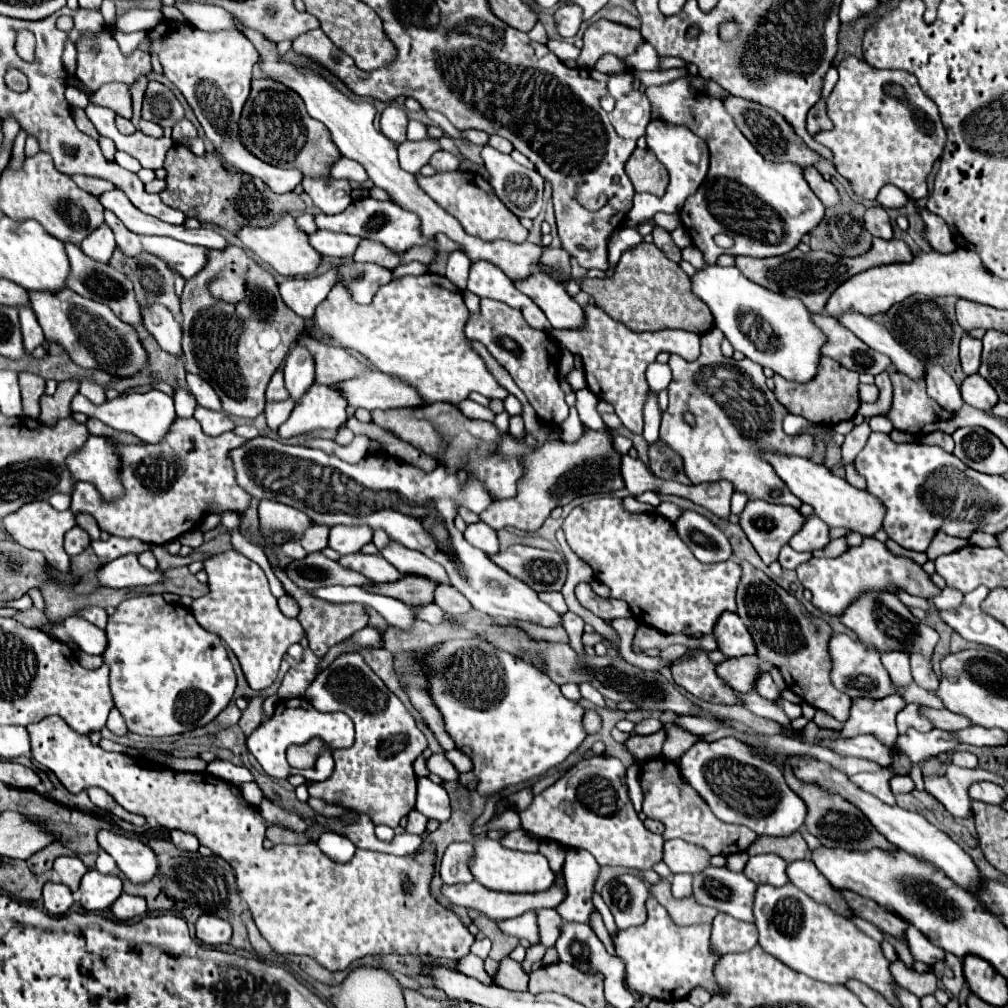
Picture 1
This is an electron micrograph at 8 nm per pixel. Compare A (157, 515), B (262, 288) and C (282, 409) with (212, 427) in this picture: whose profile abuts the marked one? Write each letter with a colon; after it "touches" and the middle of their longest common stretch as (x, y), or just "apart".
A: touches (205, 432)
B: touches (228, 414)
C: apart

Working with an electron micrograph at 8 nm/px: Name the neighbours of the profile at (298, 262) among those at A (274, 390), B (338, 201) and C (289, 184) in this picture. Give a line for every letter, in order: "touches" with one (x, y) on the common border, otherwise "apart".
A: apart
B: apart
C: apart

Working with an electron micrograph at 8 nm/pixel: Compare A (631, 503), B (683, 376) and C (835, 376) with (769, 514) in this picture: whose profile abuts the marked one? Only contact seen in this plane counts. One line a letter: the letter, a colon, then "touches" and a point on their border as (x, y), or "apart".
A: apart
B: touches (774, 502)
C: apart

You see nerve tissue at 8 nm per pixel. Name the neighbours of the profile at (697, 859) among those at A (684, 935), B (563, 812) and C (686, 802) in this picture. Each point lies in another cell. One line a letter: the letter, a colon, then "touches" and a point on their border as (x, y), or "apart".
A: apart
B: touches (662, 850)
C: touches (692, 843)

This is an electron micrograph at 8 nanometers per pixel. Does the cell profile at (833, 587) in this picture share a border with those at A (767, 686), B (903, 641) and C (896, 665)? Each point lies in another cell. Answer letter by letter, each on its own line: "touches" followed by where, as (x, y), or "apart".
A: apart
B: touches (865, 593)
C: apart

